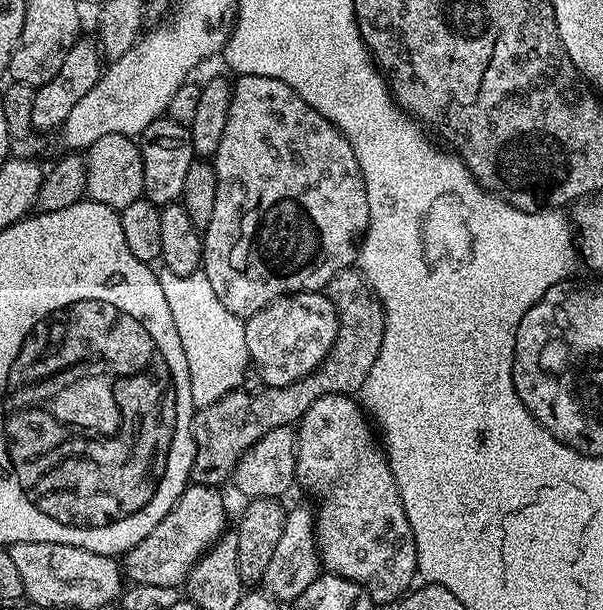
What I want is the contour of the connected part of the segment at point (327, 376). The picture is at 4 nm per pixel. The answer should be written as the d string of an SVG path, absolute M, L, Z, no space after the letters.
M353 266L331 278L327 285L327 295L335 306L339 330L328 358L310 376L304 376L291 386L265 386L260 389L262 392L228 392L223 398L219 398L219 402L211 402L211 406L196 409L193 418L195 454L192 483L221 486L224 480L226 483L232 477L241 455L252 444L259 442L259 438L263 438L267 430L296 425L321 396L332 392L341 396L360 393L363 382L367 382L367 374L371 374L371 366L375 366L375 358L379 358L379 350L383 346L385 312L373 291L369 289L365 277Z

